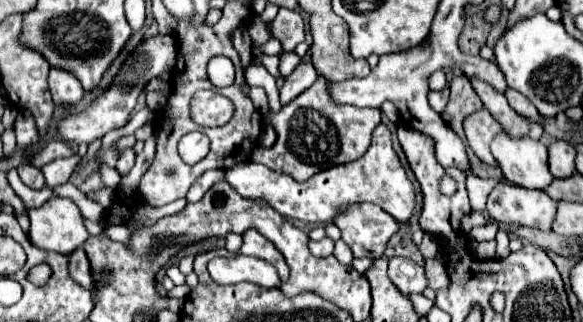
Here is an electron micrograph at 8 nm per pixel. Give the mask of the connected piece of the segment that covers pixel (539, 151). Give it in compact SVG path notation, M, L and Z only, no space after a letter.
M502 130L490 148L506 180L536 190L546 188L554 180L548 170L546 146L540 140L532 140L530 136L514 138Z

